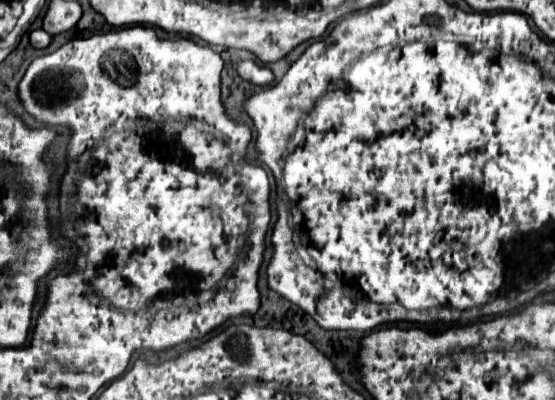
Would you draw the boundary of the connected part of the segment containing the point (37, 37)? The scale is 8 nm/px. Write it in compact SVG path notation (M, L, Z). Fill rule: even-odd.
M40 28L40 30L34 30L34 32L30 34L30 44L32 44L34 48L46 48L46 46L50 44L50 40L52 40L52 36L50 36L48 32L44 32L42 28Z

